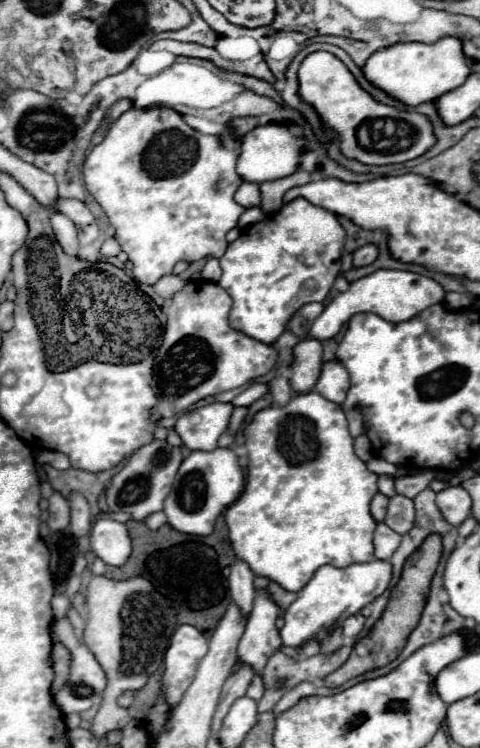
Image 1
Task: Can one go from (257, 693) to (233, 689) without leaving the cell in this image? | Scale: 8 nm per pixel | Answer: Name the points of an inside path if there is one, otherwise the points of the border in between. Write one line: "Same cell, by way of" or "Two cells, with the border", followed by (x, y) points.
Two cells, with the border (247, 694), (247, 689), (249, 688), (251, 681), (253, 680), (254, 674)

